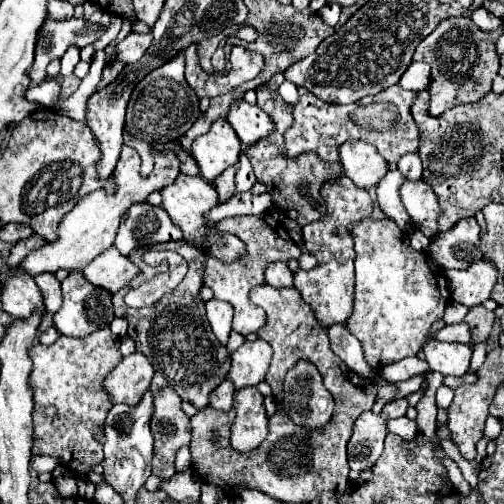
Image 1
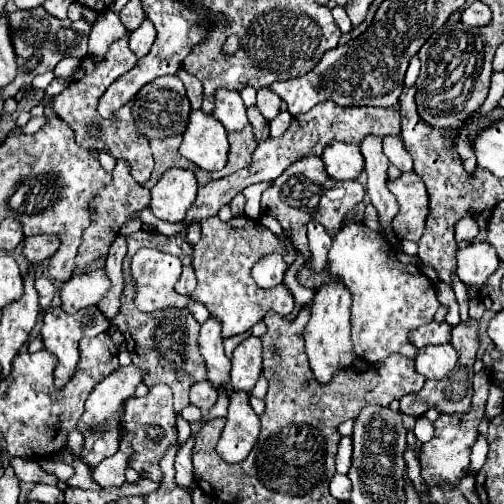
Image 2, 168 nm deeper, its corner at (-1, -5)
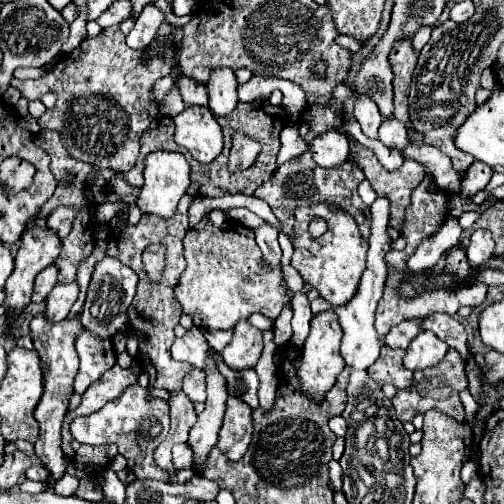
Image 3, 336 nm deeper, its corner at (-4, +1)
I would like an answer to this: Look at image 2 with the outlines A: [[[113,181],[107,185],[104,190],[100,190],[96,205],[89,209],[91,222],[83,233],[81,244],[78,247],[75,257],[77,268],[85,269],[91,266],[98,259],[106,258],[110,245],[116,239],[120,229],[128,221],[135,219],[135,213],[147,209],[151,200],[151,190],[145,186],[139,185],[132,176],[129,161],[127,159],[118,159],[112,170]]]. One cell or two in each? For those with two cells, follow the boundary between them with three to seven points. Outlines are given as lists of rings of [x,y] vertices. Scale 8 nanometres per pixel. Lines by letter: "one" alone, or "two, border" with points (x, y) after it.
A: one

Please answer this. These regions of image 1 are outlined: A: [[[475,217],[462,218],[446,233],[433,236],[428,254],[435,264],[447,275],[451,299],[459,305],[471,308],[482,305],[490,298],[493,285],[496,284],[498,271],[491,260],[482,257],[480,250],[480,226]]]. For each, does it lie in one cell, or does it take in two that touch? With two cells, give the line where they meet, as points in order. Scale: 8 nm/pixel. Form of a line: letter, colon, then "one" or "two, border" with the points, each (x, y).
A: two, border (482, 257), (464, 269), (450, 268), (445, 271)

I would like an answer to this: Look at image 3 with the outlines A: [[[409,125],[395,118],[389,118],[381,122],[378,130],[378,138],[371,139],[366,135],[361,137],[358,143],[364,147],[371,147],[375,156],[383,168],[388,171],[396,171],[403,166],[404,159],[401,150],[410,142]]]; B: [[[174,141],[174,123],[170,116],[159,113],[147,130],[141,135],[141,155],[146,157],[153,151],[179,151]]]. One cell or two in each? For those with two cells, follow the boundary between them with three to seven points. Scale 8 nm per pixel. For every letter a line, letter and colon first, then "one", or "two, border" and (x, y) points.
A: two, border (377, 140), (380, 140), (386, 146), (400, 151)
B: one

